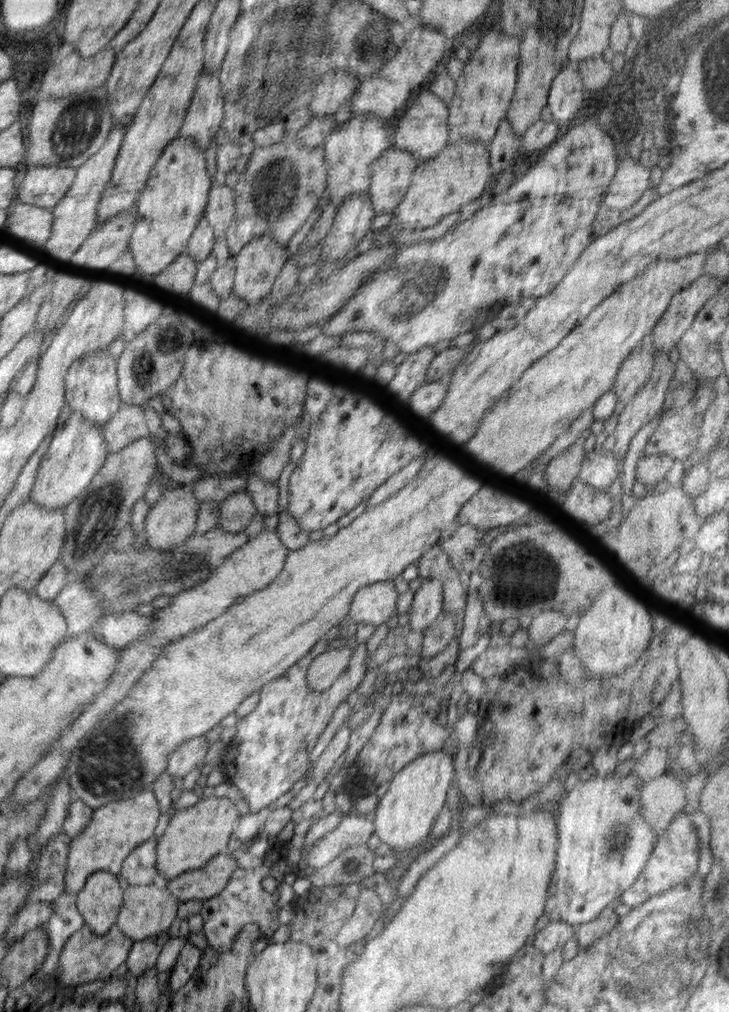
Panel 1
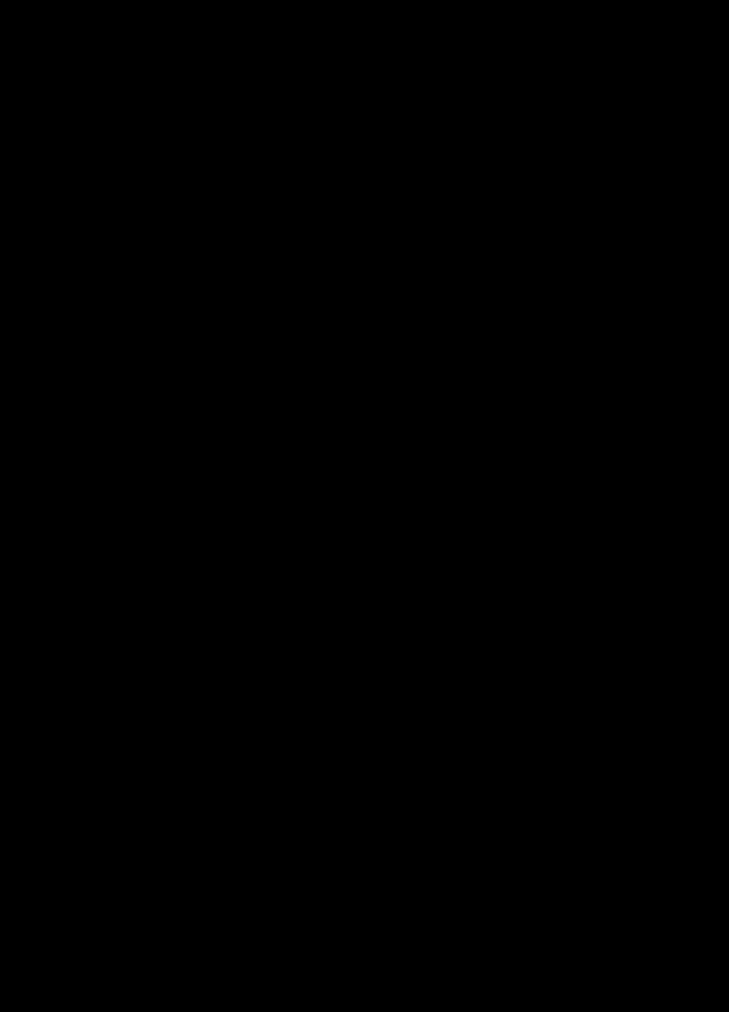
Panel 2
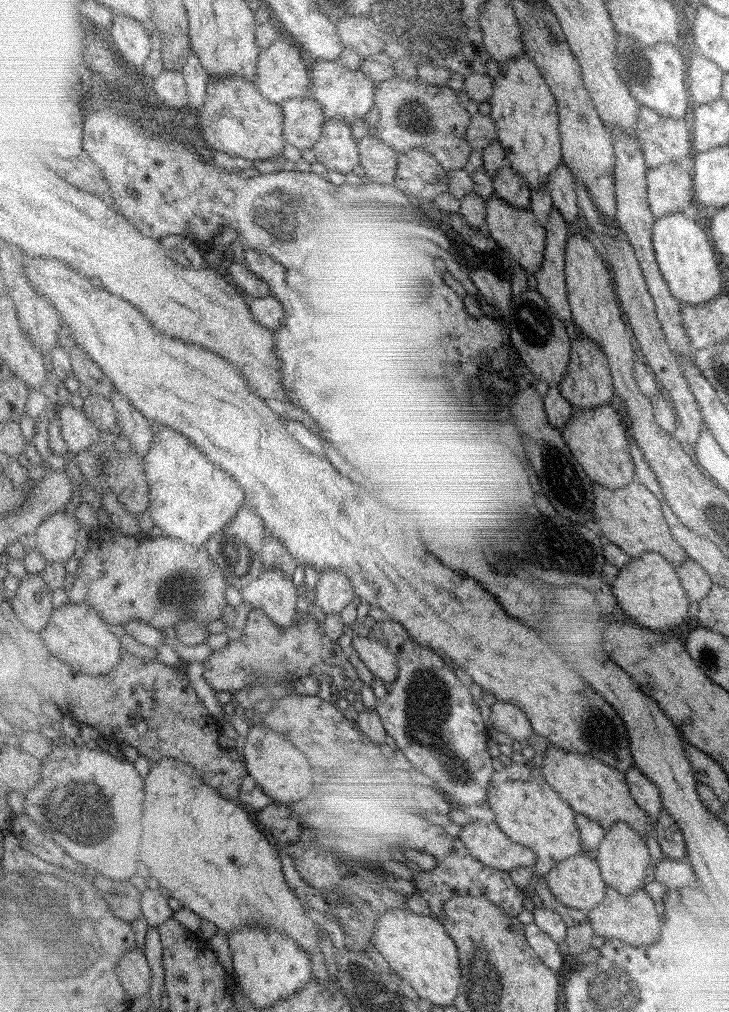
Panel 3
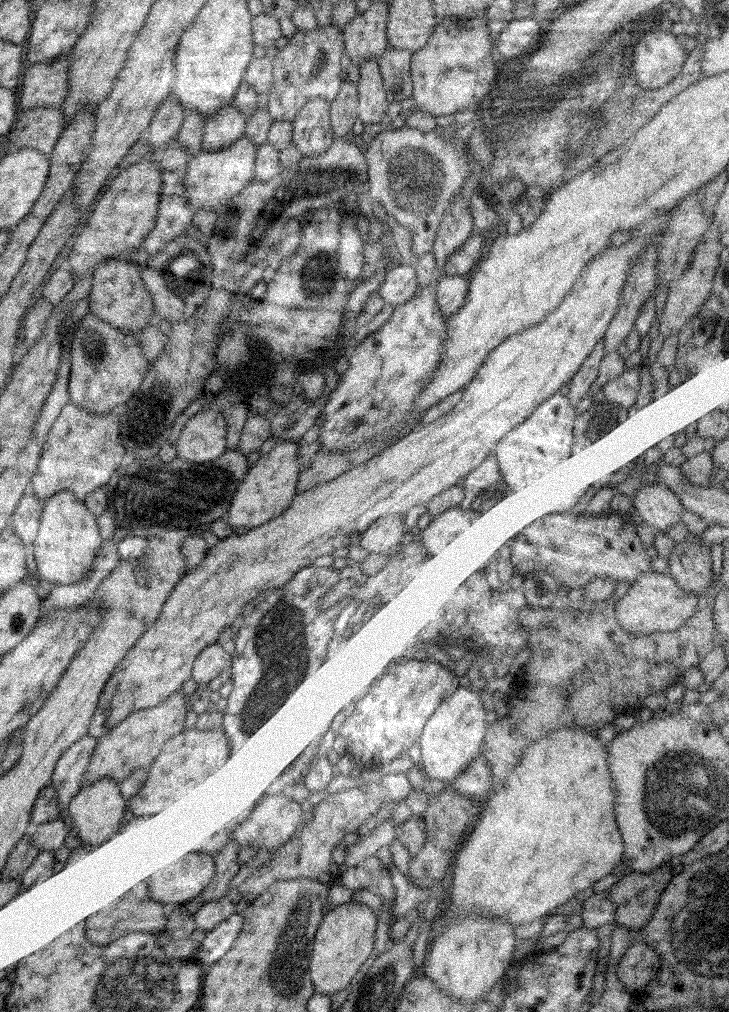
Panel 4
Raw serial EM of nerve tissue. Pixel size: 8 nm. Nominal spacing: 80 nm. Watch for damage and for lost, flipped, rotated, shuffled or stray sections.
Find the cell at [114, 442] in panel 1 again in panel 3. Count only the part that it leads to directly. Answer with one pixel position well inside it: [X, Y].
[558, 411]

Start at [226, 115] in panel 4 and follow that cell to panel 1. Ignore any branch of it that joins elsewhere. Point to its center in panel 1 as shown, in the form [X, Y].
[180, 278]

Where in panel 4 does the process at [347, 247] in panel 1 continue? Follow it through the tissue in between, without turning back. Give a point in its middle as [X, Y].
[373, 104]

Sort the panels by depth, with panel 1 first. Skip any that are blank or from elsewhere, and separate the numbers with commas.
1, 3, 4

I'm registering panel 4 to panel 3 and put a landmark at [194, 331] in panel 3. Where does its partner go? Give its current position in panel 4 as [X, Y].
[528, 305]

